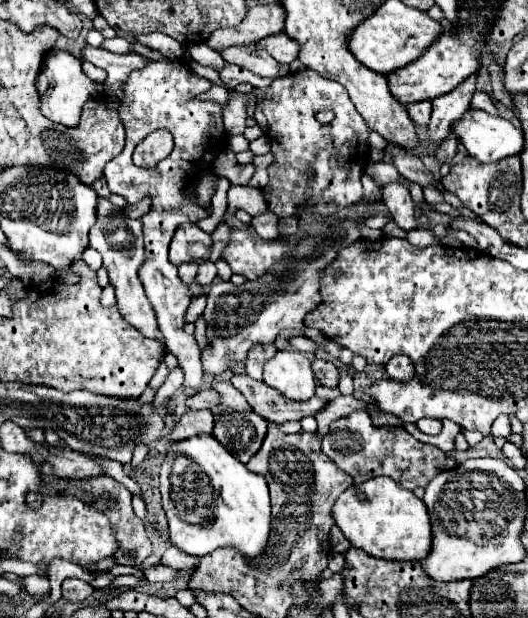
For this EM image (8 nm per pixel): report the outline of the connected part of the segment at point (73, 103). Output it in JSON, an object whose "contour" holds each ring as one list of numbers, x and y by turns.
{"contour":[[59,49,57,55,49,55,45,59,43,73,49,79,49,89,41,95,41,113,47,119,55,121,55,123,63,123,65,127,77,127,85,103,89,99,95,99,95,95,101,95,103,93,103,83,91,81,83,73,81,61,75,55,71,55,69,51,65,51,65,49]]}

